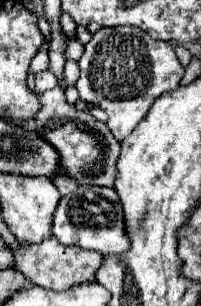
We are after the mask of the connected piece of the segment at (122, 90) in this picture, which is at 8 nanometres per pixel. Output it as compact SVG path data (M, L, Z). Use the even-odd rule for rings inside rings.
M129 25L115 29L101 27L85 45L79 71L81 75L75 83L79 99L95 103L107 113L107 127L119 143L147 115L153 101L167 91L175 91L183 77L183 67L171 43L155 41L151 35L143 33L143 29Z

